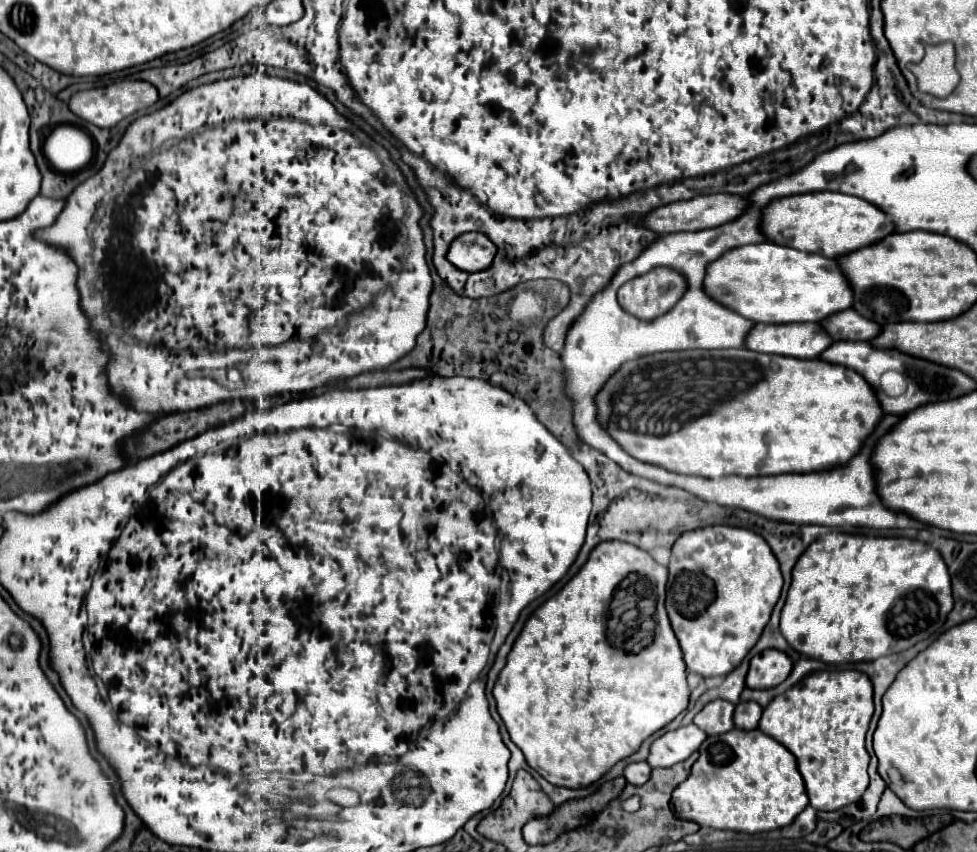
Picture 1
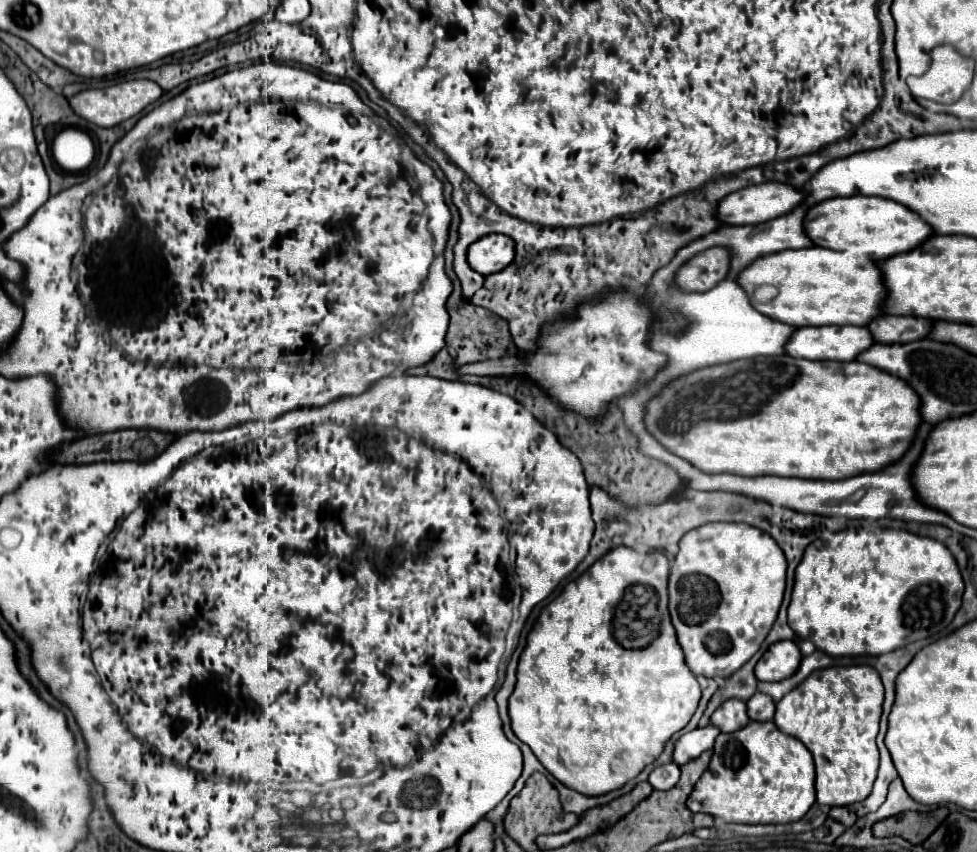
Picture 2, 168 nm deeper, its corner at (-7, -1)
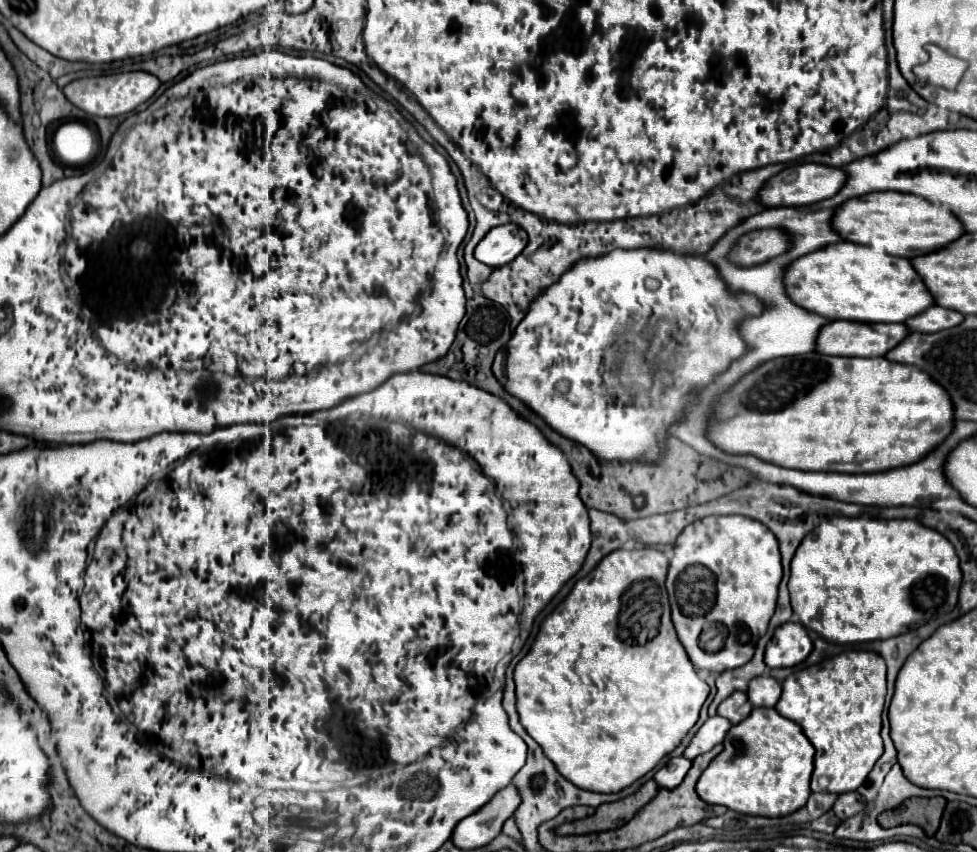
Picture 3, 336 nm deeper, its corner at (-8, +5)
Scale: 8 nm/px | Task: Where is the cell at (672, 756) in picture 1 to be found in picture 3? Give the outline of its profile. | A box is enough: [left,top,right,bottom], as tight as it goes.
[684,715,732,761]

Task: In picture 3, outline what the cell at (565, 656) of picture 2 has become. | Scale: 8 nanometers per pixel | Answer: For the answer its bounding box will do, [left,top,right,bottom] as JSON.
[514,549,710,793]

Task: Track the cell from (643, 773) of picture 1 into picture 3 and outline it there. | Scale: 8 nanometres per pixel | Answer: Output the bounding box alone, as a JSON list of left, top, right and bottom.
[654,757,692,789]

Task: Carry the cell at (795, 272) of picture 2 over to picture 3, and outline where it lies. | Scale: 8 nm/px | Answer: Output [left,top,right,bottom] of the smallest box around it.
[786,243,934,323]

